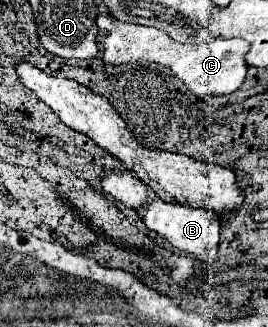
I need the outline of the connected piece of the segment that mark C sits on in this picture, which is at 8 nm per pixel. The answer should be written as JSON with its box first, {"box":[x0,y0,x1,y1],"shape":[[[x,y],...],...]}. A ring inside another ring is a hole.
{"box":[102,20,250,96],"shape":[[[114,20],[114,28],[106,34],[104,40],[102,59],[108,66],[118,66],[122,70],[138,66],[142,62],[160,62],[168,66],[188,86],[190,92],[198,96],[216,96],[216,94],[232,94],[242,86],[248,70],[248,64],[244,60],[248,50],[250,44],[240,38],[232,38],[232,40],[222,38],[216,40],[214,44],[190,46],[190,44],[170,42],[170,36],[158,28]]]}

